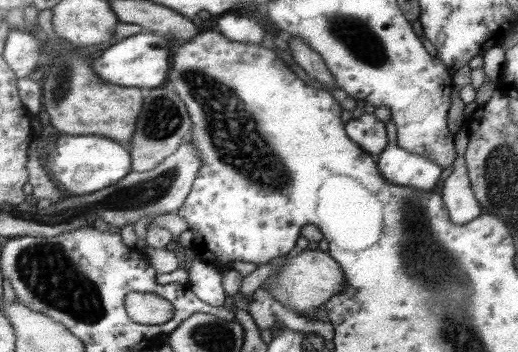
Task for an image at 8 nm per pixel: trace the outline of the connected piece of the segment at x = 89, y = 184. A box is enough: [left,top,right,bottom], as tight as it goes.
[44,135,132,196]

